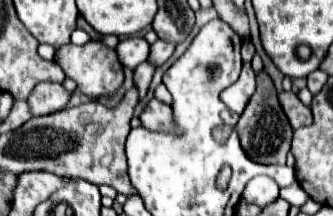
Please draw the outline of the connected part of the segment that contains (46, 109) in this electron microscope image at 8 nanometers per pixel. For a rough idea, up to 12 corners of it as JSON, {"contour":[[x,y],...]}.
{"contour":[[39,83],[31,91],[31,115],[61,111],[71,93],[61,83]]}

